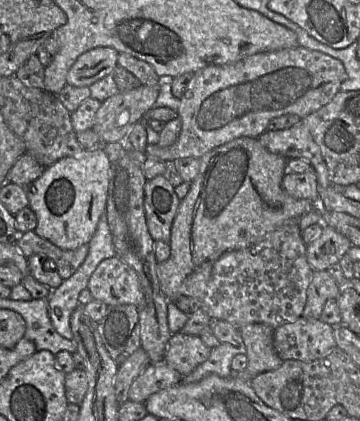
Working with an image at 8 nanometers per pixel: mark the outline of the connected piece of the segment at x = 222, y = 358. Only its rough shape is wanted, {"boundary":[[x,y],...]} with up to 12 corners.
{"boundary":[[240,332],[231,342],[211,349],[209,358],[180,384],[194,383],[211,374],[232,376],[231,362],[246,354]]}

